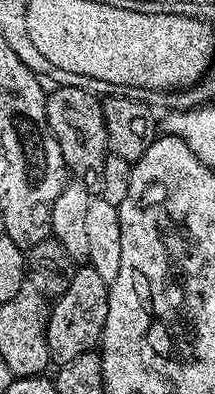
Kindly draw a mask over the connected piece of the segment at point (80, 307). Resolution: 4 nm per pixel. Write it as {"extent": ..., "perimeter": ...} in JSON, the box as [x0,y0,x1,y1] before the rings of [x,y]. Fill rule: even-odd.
{"extent":[47,263,109,366],"perimeter":[[[87,263],[74,268],[67,291],[52,302],[47,327],[49,356],[58,366],[71,363],[78,355],[94,352],[101,344],[103,327],[107,323],[109,286]]]}

